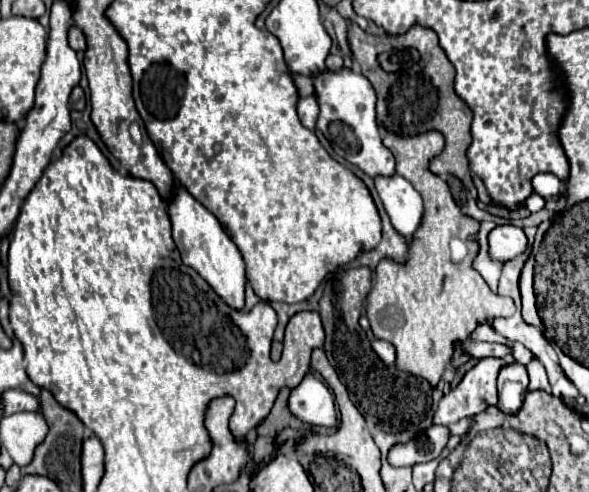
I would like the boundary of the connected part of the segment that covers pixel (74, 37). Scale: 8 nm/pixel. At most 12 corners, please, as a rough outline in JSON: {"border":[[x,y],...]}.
{"border":[[80,28],[68,30],[68,42],[74,50],[84,50]]}

